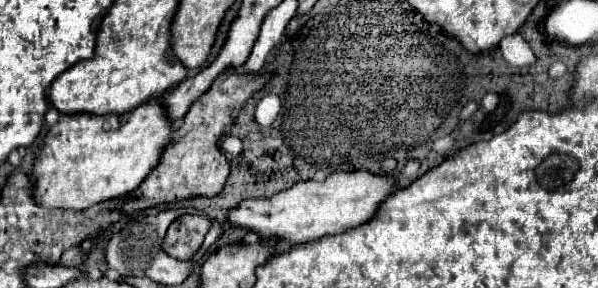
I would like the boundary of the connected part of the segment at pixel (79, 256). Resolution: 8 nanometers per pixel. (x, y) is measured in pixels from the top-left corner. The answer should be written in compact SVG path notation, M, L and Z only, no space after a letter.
M75 246L75 248L69 248L69 250L65 250L65 252L61 254L59 264L63 264L63 266L77 266L83 258L85 258L85 252Z

